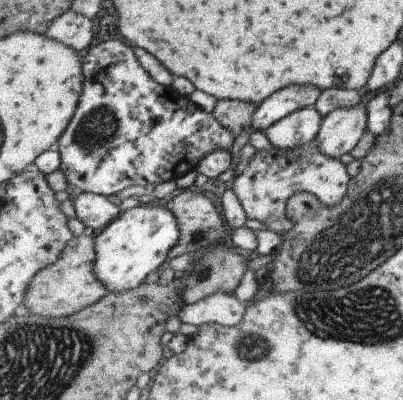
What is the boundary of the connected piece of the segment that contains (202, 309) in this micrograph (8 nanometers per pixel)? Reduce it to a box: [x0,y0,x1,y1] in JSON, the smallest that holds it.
[177,292,247,328]

